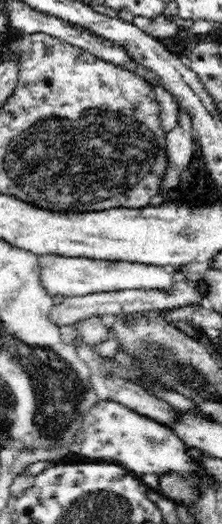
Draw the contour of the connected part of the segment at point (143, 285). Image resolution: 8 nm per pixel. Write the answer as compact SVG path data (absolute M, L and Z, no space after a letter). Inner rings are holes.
M39 254L38 272L40 278L40 286L45 289L49 295L65 297L80 297L96 292L115 292L118 290L171 290L175 284L177 274L176 268L171 265L155 266L141 265L136 262L123 261L104 261L92 258L75 257L69 258L66 255L57 254Z

